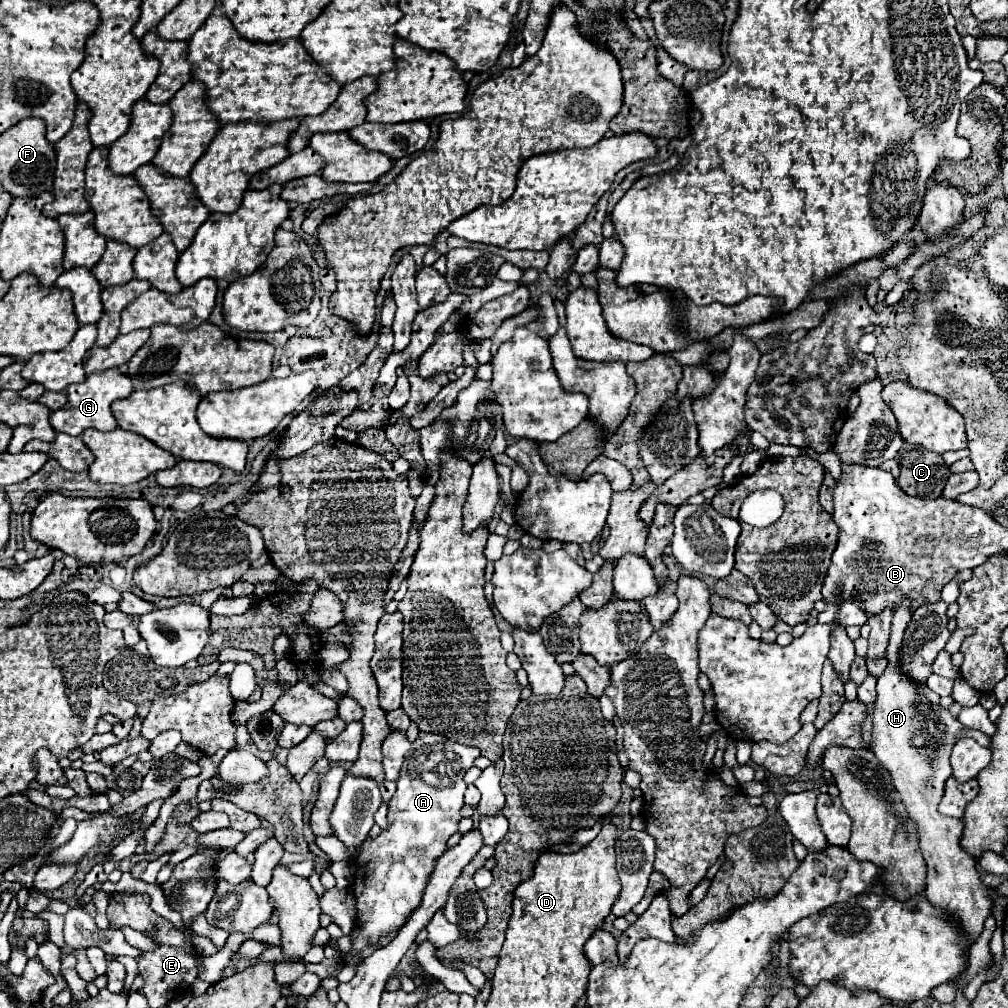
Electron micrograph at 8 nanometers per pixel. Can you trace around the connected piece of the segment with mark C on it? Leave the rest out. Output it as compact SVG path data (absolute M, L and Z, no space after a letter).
M902 448L896 456L900 476L896 484L914 498L940 498L950 476L948 466L940 454L924 448Z

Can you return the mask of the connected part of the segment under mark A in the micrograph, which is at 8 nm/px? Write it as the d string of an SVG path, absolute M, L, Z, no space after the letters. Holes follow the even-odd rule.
M420 732L412 750L404 758L398 790L390 800L388 830L378 838L368 838L358 858L354 858L354 884L358 922L352 930L352 950L344 954L346 964L358 964L354 954L378 942L380 936L400 928L406 916L420 904L422 888L430 880L434 860L446 852L446 842L458 832L460 808L464 806L466 782L462 780L472 762L480 756L478 748L442 740L438 734ZM444 746L444 750L440 750ZM352 956L352 958L350 958Z

